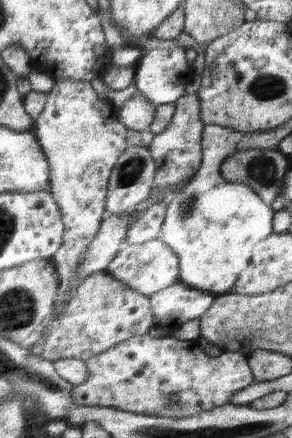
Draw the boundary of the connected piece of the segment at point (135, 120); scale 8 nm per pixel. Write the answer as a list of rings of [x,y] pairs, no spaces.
[[[137,94],[123,103],[118,113],[127,129],[147,130],[155,117],[157,104],[153,104],[145,96]]]

